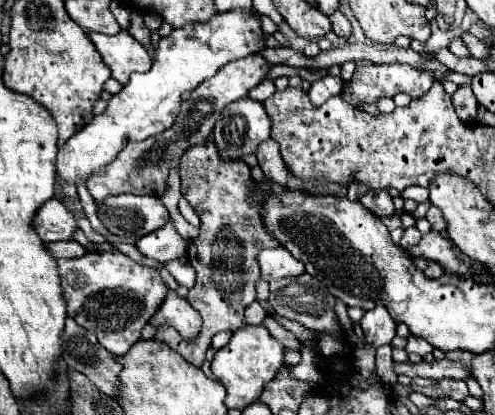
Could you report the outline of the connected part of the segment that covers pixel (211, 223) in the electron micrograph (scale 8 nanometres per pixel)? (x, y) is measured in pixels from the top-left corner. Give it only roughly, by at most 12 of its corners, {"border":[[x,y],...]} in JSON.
{"border":[[212,135],[180,159],[200,213],[188,243],[202,317],[196,341],[156,339],[200,367],[210,339],[244,325],[256,301],[262,191]]}

